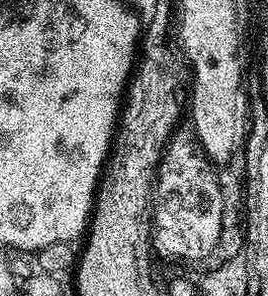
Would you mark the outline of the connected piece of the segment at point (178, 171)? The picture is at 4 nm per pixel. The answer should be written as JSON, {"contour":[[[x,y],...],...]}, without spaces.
{"contour":[[[180,128],[168,139],[164,155],[160,157],[160,167],[156,169],[156,188],[154,191],[154,205],[152,207],[152,224],[156,227],[156,244],[160,250],[176,252],[182,256],[202,256],[215,245],[220,226],[220,196],[216,190],[216,181],[212,177],[207,163],[203,162],[205,153],[201,153],[201,145],[194,138],[190,128]]]}

